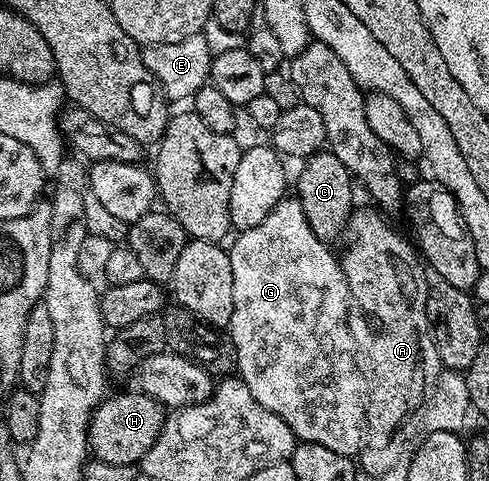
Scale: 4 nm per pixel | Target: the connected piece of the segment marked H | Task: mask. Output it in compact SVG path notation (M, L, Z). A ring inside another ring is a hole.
M138 391L130 392L119 393L116 397L111 397L111 395L104 396L95 412L91 414L89 449L93 454L94 460L113 463L114 465L139 465L144 455L149 451L149 447L153 447L153 443L157 439L165 420L164 406L153 400L149 395Z

